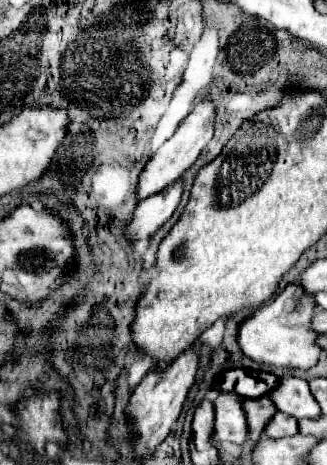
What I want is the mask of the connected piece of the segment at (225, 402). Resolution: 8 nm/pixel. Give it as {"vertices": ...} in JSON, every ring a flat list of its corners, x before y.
{"vertices":[[219,394,213,402,215,424,213,440,215,442,233,442,243,444,247,440,247,420,241,408,243,398,237,394]]}

